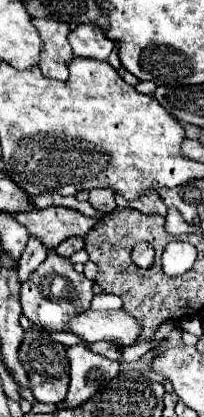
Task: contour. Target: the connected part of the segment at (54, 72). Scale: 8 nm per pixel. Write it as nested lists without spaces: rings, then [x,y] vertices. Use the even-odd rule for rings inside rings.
[[[33,19],[33,25],[43,41],[43,51],[39,59],[39,67],[45,77],[67,81],[67,61],[73,57],[71,45],[67,43],[69,25],[55,19]]]

